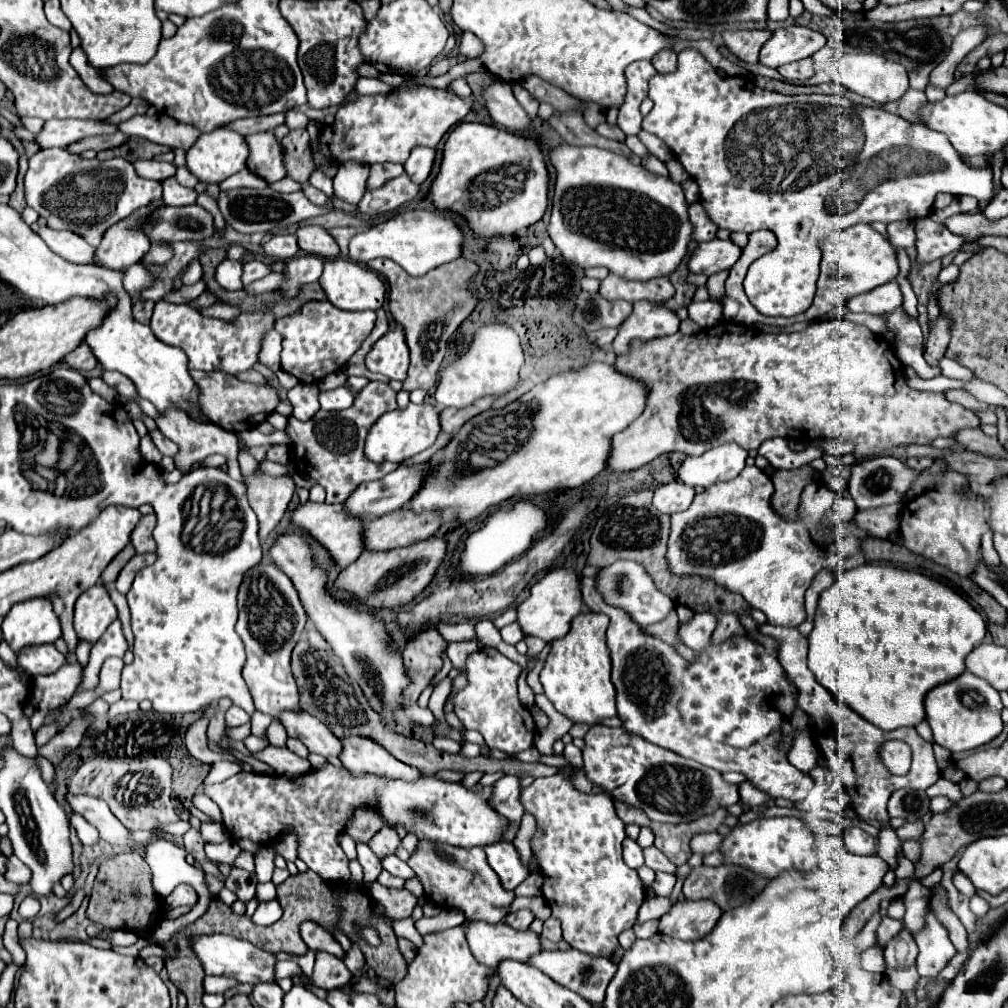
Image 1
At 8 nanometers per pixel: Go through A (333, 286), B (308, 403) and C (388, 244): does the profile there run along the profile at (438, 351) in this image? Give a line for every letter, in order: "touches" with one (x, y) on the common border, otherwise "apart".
A: touches (382, 279)
B: apart
C: touches (406, 270)

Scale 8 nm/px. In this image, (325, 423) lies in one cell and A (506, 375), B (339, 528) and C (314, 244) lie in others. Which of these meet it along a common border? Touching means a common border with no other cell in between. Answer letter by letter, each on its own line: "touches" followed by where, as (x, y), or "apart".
A: apart
B: touches (332, 503)
C: apart

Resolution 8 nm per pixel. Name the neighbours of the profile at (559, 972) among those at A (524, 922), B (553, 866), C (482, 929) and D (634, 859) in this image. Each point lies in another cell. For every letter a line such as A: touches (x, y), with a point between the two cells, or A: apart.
A: apart
B: touches (589, 953)
C: touches (535, 954)
D: apart

